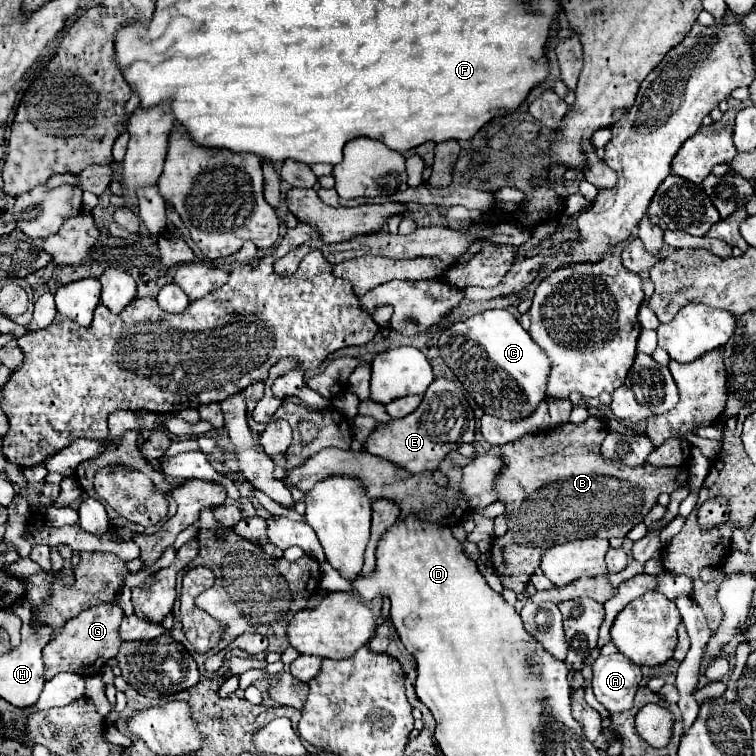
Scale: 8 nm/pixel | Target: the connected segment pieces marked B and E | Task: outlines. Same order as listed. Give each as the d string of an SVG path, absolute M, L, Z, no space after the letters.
M589 417L581 425L565 423L563 427L547 429L543 433L523 435L517 441L501 447L505 467L497 479L497 493L499 501L507 503L505 515L509 519L509 531L503 537L493 539L491 561L505 587L511 587L515 593L521 593L529 583L533 571L539 567L543 551L555 543L567 543L573 539L587 537L625 537L635 525L645 519L645 515L653 509L661 493L671 495L675 489L687 485L687 463L679 467L653 467L647 463L629 467L621 461L605 459L601 455L601 443L605 435L605 425L597 417Z
M435 379L425 391L419 409L403 419L379 423L373 429L365 441L365 451L377 457L387 457L387 461L395 461L395 465L403 465L403 469L411 473L435 471L449 451L457 449L461 443L471 443L475 437L473 409L469 407L463 391L465 389L459 385L459 381Z

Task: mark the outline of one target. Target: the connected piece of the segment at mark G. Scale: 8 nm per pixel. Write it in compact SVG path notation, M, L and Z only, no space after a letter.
M101 603L83 611L79 617L67 621L59 633L51 637L51 641L43 647L43 663L45 663L45 679L55 677L61 671L79 673L83 677L97 675L107 659L115 657L115 649L119 649L119 625L123 619L121 607L113 603Z

